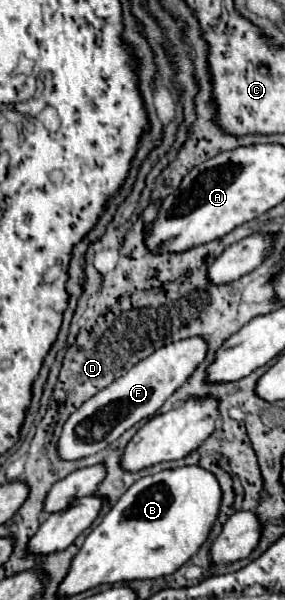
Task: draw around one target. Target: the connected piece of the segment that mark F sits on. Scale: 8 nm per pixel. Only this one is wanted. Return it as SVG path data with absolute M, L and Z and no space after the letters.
M191 337L191 339L165 345L157 349L153 355L149 355L147 359L139 361L123 377L115 379L111 385L107 385L89 401L85 401L65 421L57 443L57 455L65 461L77 461L77 459L95 455L97 451L113 443L129 427L139 423L143 417L155 415L165 403L165 399L173 395L173 391L181 387L185 379L195 371L195 367L203 361L205 353L207 353L207 343L201 337Z

